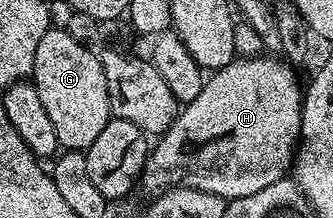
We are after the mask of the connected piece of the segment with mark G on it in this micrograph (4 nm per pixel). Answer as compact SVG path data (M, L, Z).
M49 29L45 36L41 36L41 44L37 44L31 78L37 88L37 96L41 96L41 104L45 104L49 120L53 120L60 147L86 152L112 117L109 88L105 88L105 72L98 53L82 46L67 30Z

